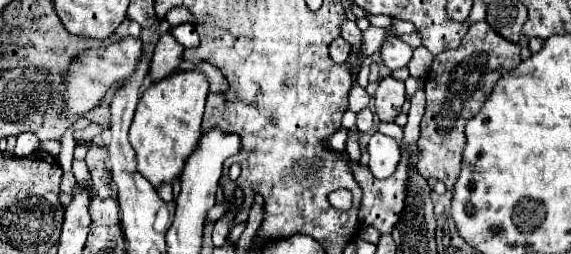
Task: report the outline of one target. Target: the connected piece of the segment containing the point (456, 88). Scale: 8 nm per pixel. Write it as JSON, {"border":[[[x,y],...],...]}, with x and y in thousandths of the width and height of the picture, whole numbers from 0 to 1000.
{"border":[[[842,83],[821,106],[818,138],[811,146],[800,193],[762,217],[748,303],[751,327],[744,327],[748,413],[744,453],[737,469],[737,539],[734,539],[737,618],[730,665],[737,673],[741,697],[748,705],[762,697],[765,713],[776,713],[783,744],[793,744],[800,665],[807,665],[807,587],[814,579],[811,500],[835,445],[842,398],[849,398],[856,350],[870,327],[877,287],[912,248],[909,201],[912,201],[909,177],[898,177],[895,161],[870,146],[870,130],[863,130],[863,114],[856,114],[856,98]]]}

